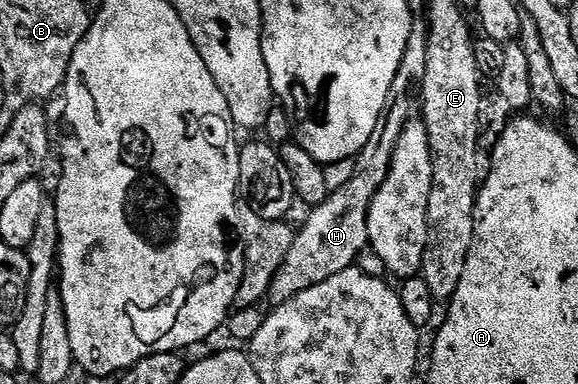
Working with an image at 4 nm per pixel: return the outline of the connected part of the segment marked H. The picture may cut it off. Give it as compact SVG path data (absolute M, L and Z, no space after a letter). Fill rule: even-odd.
M416 25L412 29L404 61L400 61L400 69L396 73L396 81L392 81L392 89L380 113L380 121L376 121L376 129L372 129L368 145L364 145L362 152L354 159L352 181L332 191L319 207L309 212L310 216L303 221L302 228L300 226L297 228L292 249L288 249L288 257L284 257L284 265L280 265L270 286L268 299L271 299L271 304L286 303L296 293L304 293L304 289L312 289L312 285L320 285L320 281L336 277L336 273L355 266L359 253L367 250L370 241L368 237L370 202L388 177L396 141L400 141L400 133L404 133L404 129L415 118L416 85L421 84L426 73L427 34L425 26Z

